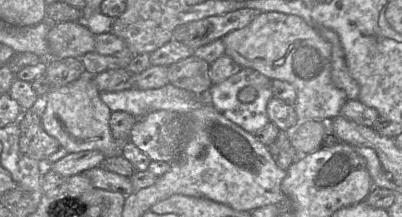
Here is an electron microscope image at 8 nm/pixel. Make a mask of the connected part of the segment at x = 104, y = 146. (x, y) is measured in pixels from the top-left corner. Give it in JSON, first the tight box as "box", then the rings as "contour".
{"box":[42,75,126,157],"contour":[[[83,75],[70,84],[52,88],[44,98],[42,125],[69,153],[100,151],[107,157],[120,156],[126,142],[117,142],[112,136],[109,125],[112,112],[101,100],[93,77]]]}

